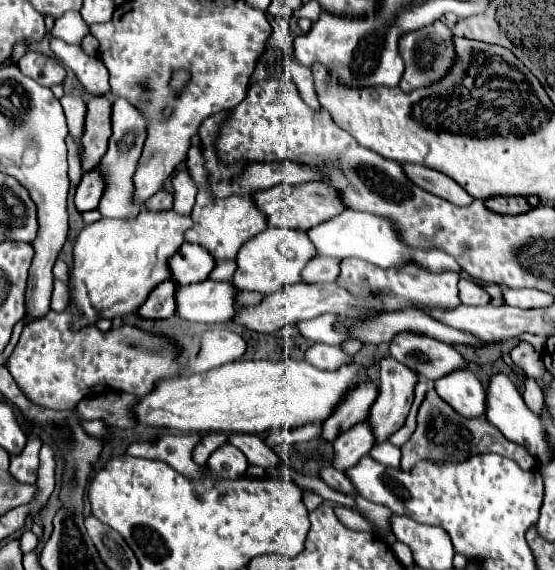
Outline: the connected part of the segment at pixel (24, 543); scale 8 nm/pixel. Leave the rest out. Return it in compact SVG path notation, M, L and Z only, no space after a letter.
M25 530L25 534L21 536L19 544L21 544L21 552L23 552L23 554L29 554L29 552L33 552L33 550L37 548L39 538L37 538L37 536L35 536L31 530Z

